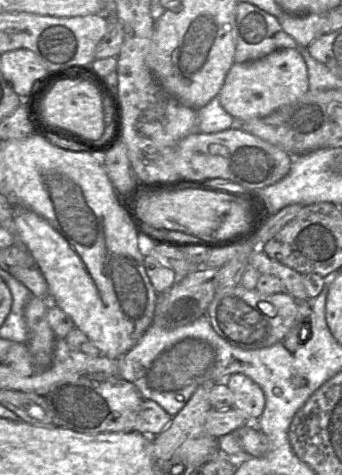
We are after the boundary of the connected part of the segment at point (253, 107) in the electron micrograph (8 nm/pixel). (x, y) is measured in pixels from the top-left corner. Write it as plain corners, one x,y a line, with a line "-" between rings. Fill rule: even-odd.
298,49
276,50
260,59
235,63
228,71
218,97
221,106
235,120
265,117
282,106
300,99
309,90
305,60

